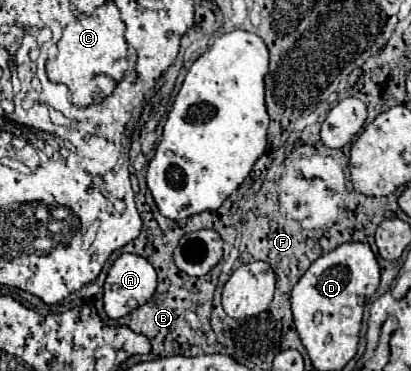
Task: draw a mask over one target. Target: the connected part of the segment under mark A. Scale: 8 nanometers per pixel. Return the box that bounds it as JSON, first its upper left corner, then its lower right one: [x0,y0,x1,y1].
[104,254,156,320]

